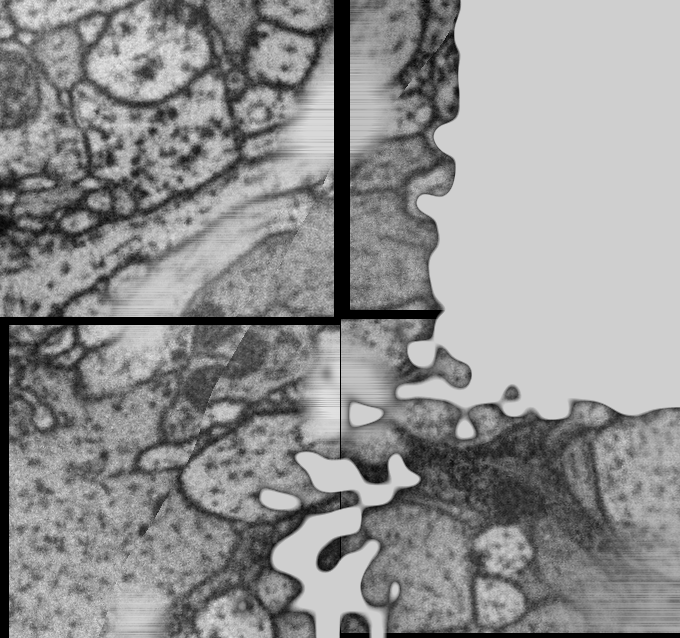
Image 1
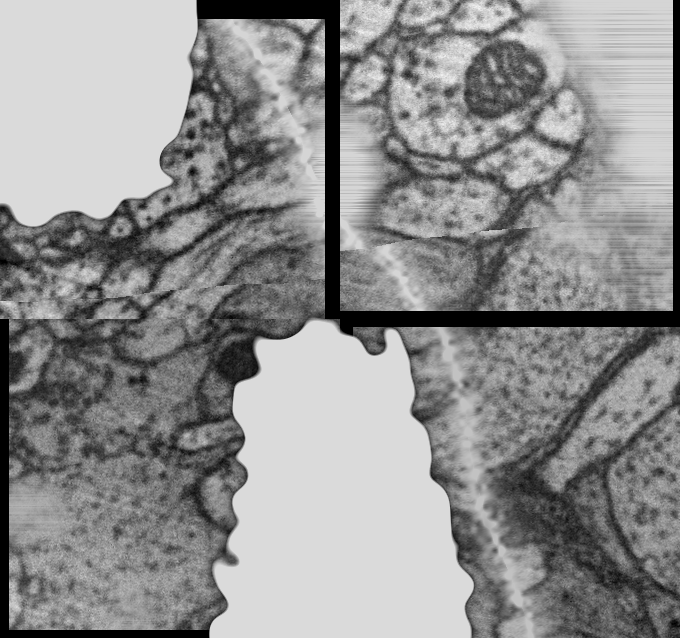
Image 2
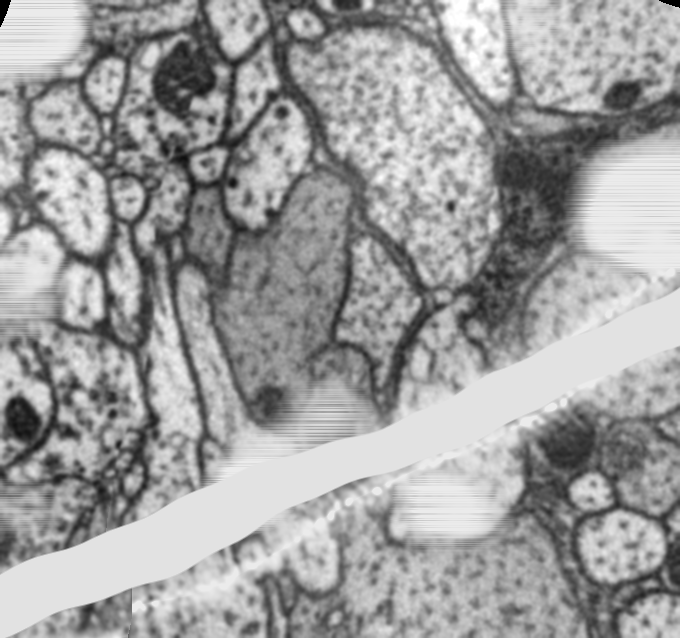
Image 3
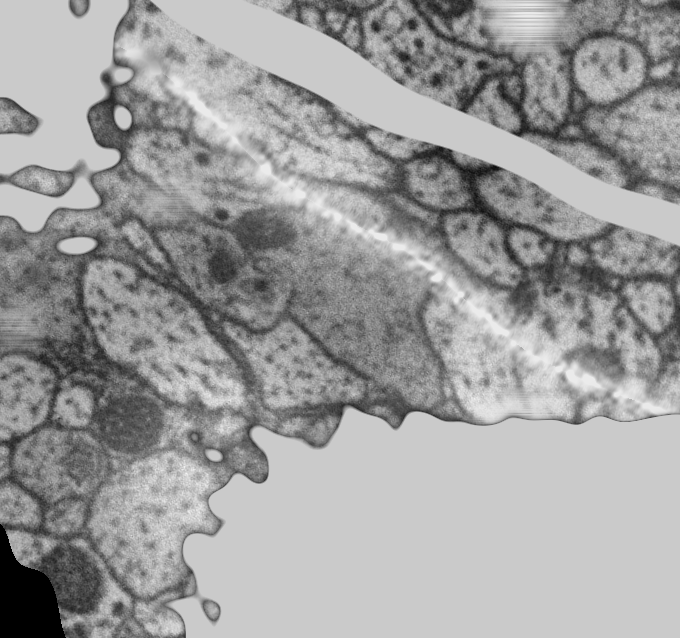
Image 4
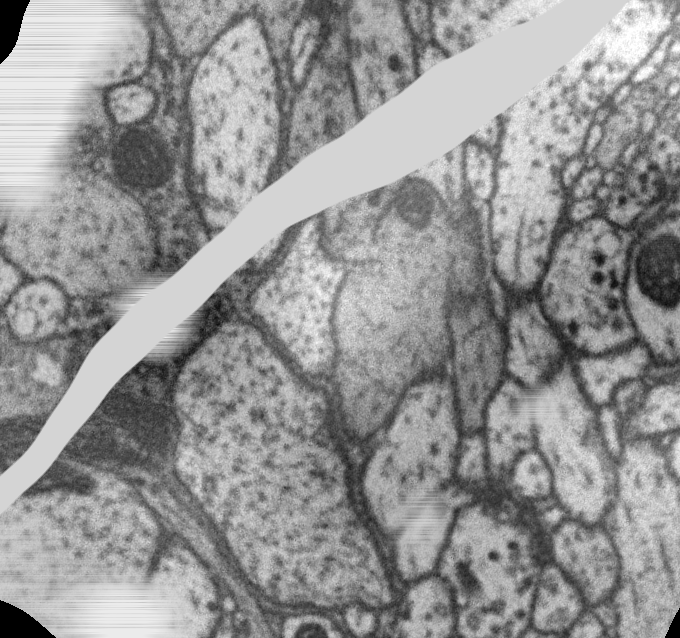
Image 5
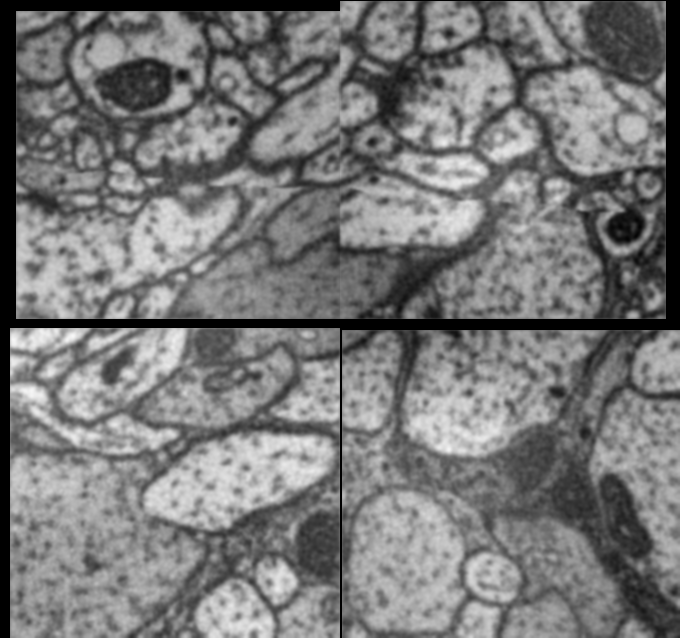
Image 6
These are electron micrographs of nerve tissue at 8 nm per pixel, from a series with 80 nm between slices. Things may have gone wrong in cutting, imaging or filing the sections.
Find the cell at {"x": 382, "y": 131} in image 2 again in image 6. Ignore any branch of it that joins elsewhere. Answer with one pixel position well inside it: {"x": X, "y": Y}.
{"x": 339, "y": 162}

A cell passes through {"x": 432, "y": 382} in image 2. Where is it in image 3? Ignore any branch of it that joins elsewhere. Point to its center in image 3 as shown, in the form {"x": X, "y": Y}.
{"x": 381, "y": 307}

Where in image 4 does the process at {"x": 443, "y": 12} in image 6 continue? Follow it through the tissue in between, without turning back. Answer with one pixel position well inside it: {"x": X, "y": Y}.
{"x": 654, "y": 306}

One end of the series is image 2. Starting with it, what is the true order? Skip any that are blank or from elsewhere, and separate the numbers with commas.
2, 1, 3, 4, 5, 6

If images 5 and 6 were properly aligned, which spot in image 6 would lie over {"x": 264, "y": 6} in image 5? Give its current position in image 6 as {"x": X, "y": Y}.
{"x": 137, "y": 495}

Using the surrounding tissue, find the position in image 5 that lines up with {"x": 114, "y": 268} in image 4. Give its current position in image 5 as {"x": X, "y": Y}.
{"x": 257, "y": 52}

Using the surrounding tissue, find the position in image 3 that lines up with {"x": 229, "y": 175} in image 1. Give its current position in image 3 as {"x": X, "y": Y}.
{"x": 139, "y": 356}

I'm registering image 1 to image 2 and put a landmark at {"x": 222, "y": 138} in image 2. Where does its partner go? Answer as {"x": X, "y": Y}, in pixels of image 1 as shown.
{"x": 230, "y": 123}

